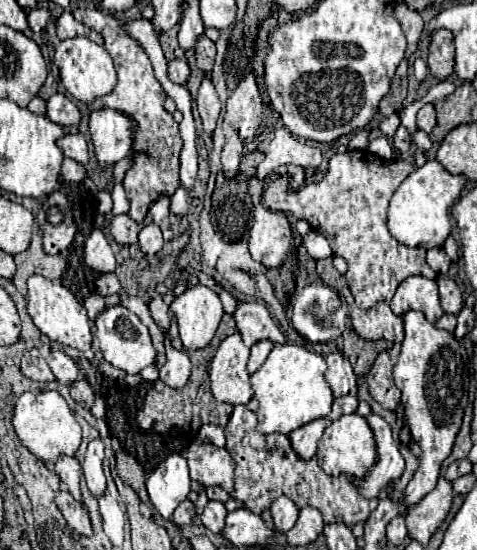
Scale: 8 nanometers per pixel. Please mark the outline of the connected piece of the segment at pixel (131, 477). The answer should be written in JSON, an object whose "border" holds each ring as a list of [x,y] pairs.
{"border":[[[123,450],[117,452],[117,474],[125,484],[129,484],[137,492],[141,502],[149,502],[149,496],[147,496],[147,490],[145,490],[145,472],[135,462],[135,458],[131,458]]]}

